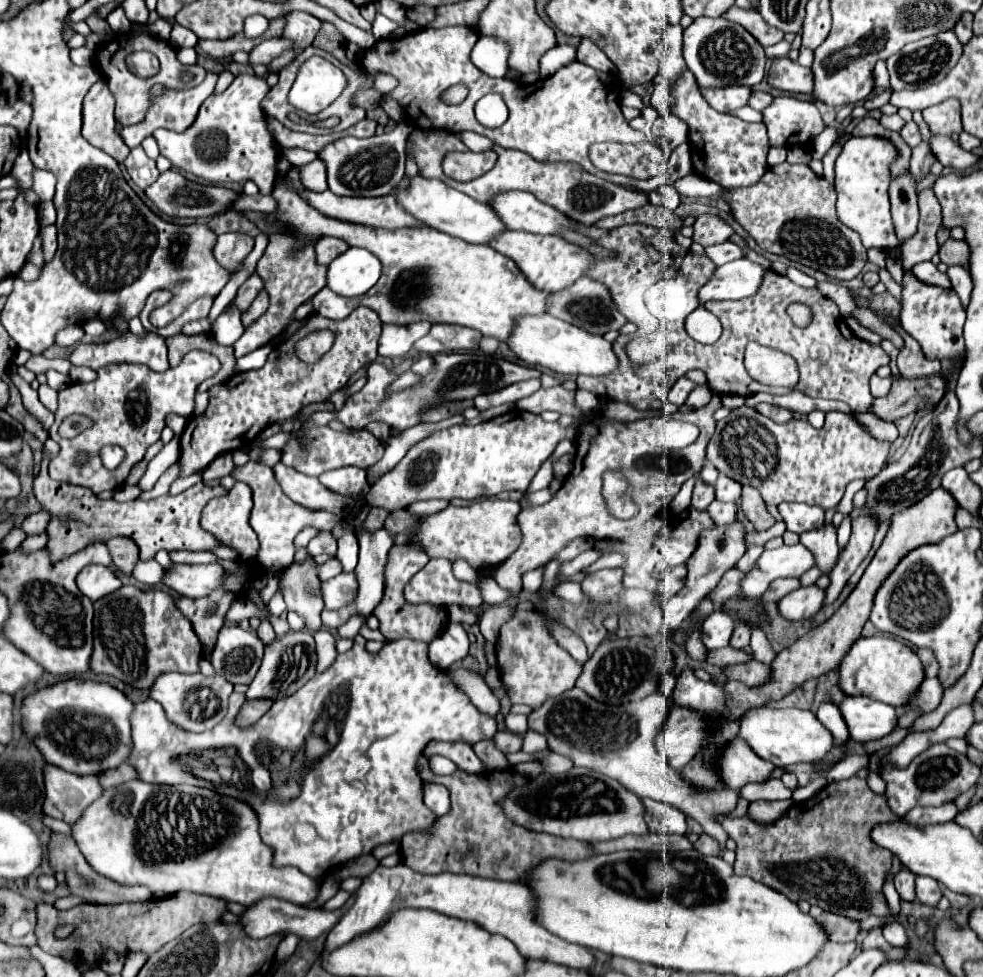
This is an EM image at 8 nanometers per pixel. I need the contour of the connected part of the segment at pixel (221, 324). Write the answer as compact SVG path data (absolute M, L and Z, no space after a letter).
M229 307L227 311L223 311L211 325L211 333L219 345L233 345L243 333L241 313L235 311L233 307Z

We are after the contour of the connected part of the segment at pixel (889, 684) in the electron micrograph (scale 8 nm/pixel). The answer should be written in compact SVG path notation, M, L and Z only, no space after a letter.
M859 637L839 663L839 689L845 695L865 695L893 707L905 707L907 697L923 681L923 665L913 649L893 637Z

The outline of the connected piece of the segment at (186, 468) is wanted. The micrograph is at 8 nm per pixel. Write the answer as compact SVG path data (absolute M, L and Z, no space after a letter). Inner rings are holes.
M357 307L347 319L331 321L317 313L307 317L307 323L297 329L291 337L277 343L267 357L267 363L261 369L235 373L221 385L209 389L209 405L207 411L199 417L191 417L181 435L181 457L183 459L183 475L201 473L217 455L231 453L237 449L249 447L259 433L285 419L291 419L303 407L319 401L327 401L335 391L343 389L349 377L377 359L377 341L381 335L381 321L377 319L373 309ZM329 327L335 333L333 347L323 355L323 361L311 365L303 363L295 355L295 341L307 335L309 331Z

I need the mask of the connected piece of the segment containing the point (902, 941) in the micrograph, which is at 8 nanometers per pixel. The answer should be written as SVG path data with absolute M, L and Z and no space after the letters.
M893 923L893 925L887 925L883 929L883 937L887 939L887 943L891 943L893 947L905 947L909 943L907 939L907 933L905 933L905 927L901 923Z

